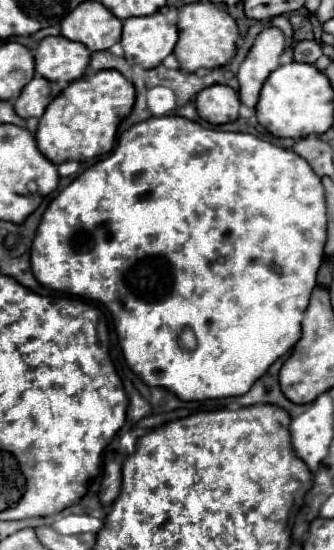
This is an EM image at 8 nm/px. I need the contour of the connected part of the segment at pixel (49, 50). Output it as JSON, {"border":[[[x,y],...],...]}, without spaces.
{"border":[[[63,35],[45,37],[35,51],[35,71],[49,81],[71,83],[85,75],[89,59],[91,51],[83,43],[69,41]]]}

